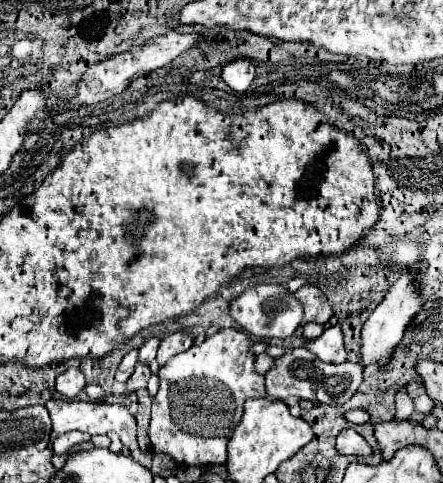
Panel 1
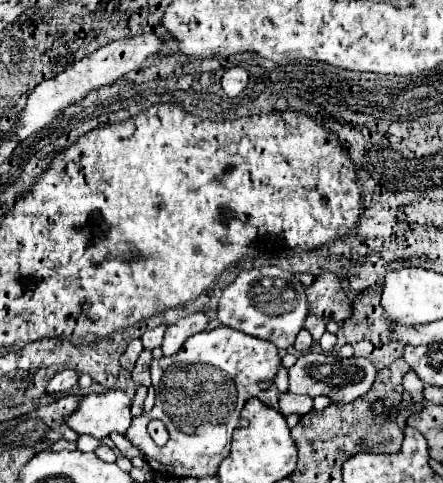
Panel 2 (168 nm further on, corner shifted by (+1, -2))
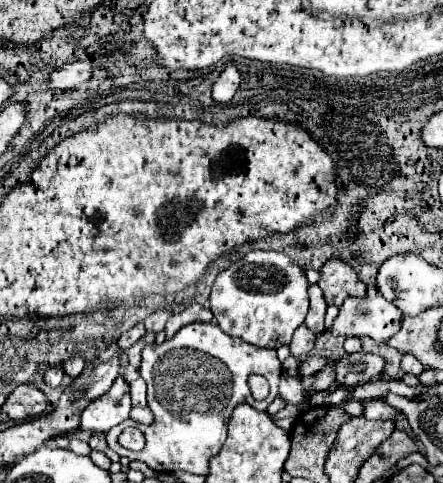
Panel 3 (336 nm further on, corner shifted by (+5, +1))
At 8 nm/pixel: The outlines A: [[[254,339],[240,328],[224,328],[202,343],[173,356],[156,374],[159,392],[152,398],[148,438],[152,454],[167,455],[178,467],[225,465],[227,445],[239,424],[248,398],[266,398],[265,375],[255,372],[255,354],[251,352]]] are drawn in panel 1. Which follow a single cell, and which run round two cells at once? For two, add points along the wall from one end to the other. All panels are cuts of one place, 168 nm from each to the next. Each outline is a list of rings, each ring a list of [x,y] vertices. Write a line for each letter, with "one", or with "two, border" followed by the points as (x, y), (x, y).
A: one

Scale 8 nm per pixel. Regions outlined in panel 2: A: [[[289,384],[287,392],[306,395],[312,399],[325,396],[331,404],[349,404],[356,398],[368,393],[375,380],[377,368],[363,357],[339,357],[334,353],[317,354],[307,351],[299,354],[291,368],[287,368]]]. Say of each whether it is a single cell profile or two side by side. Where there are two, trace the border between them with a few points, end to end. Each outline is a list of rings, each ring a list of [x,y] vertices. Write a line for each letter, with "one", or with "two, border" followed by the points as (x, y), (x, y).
A: one

